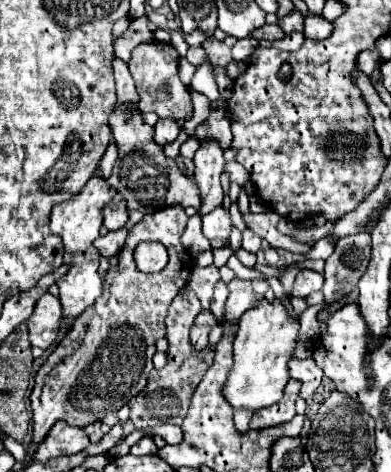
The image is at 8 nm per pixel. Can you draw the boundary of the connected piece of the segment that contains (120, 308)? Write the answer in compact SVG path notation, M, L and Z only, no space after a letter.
M167 206L167 210L145 214L139 224L157 224L153 238L167 246L169 264L157 274L143 274L137 270L131 250L119 254L119 264L103 280L103 296L87 310L89 318L81 346L49 370L41 396L37 396L37 402L31 402L35 448L57 420L85 428L87 424L99 422L107 412L117 412L147 384L153 370L151 358L155 354L155 342L165 336L167 308L179 290L187 286L193 258L181 244L181 234L187 224L183 206Z

